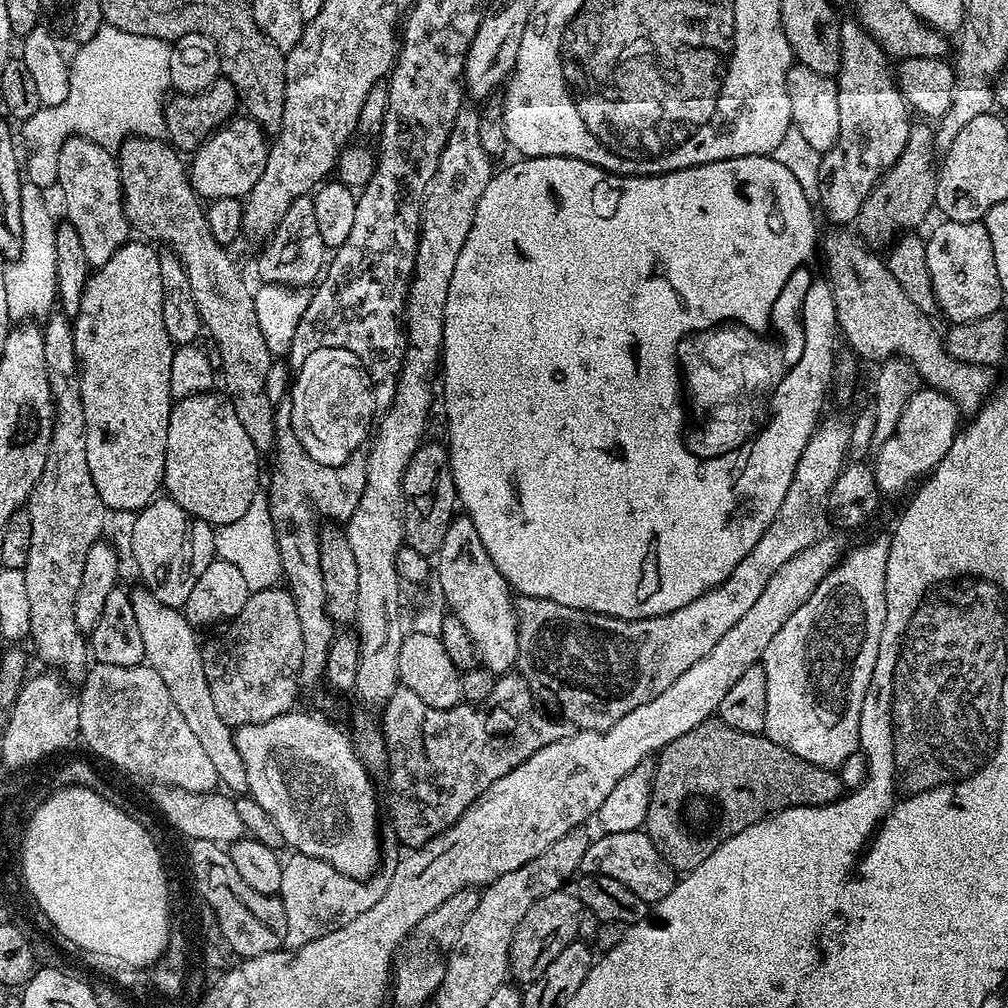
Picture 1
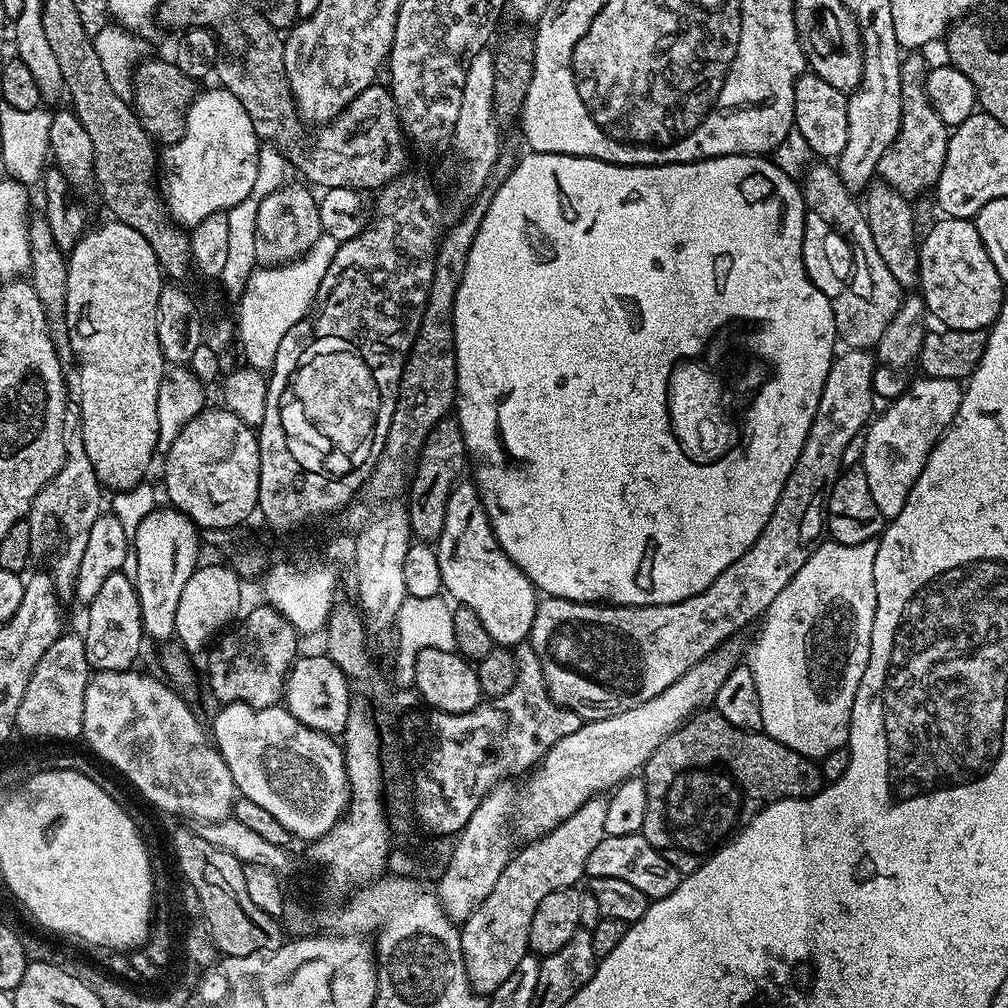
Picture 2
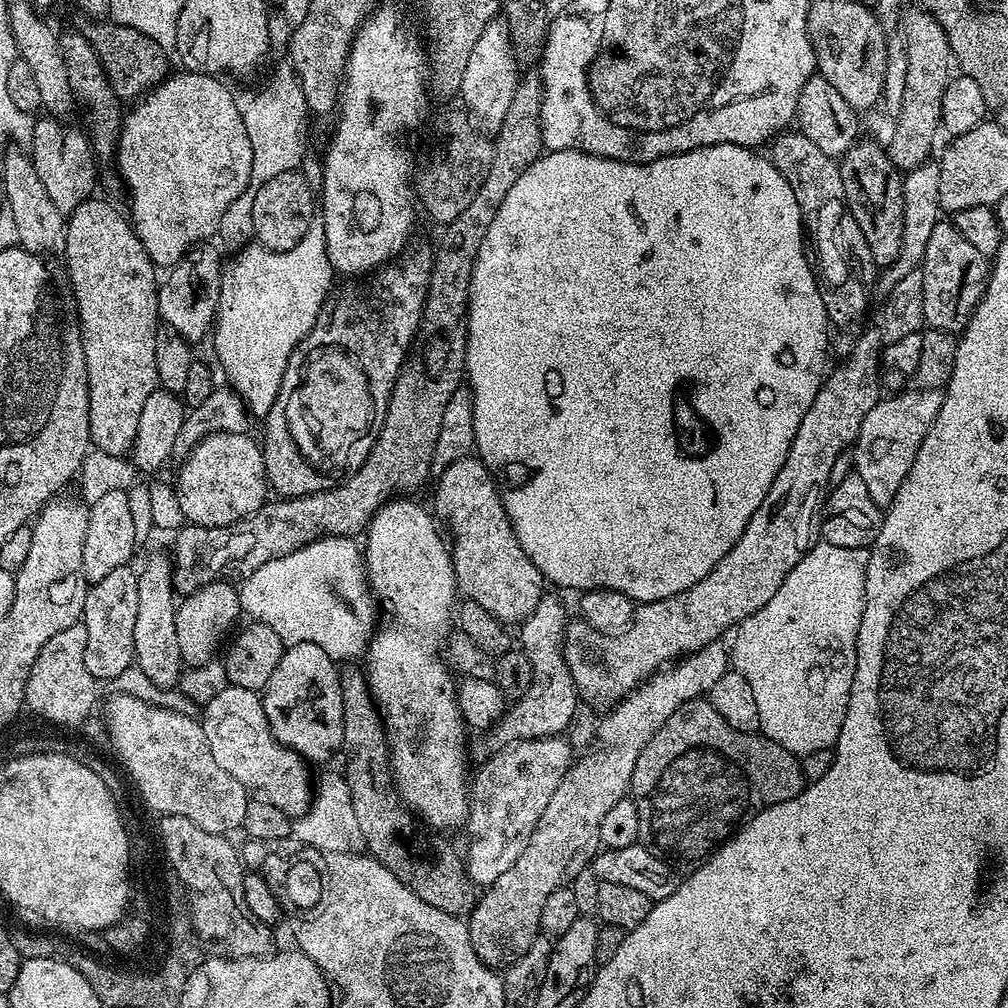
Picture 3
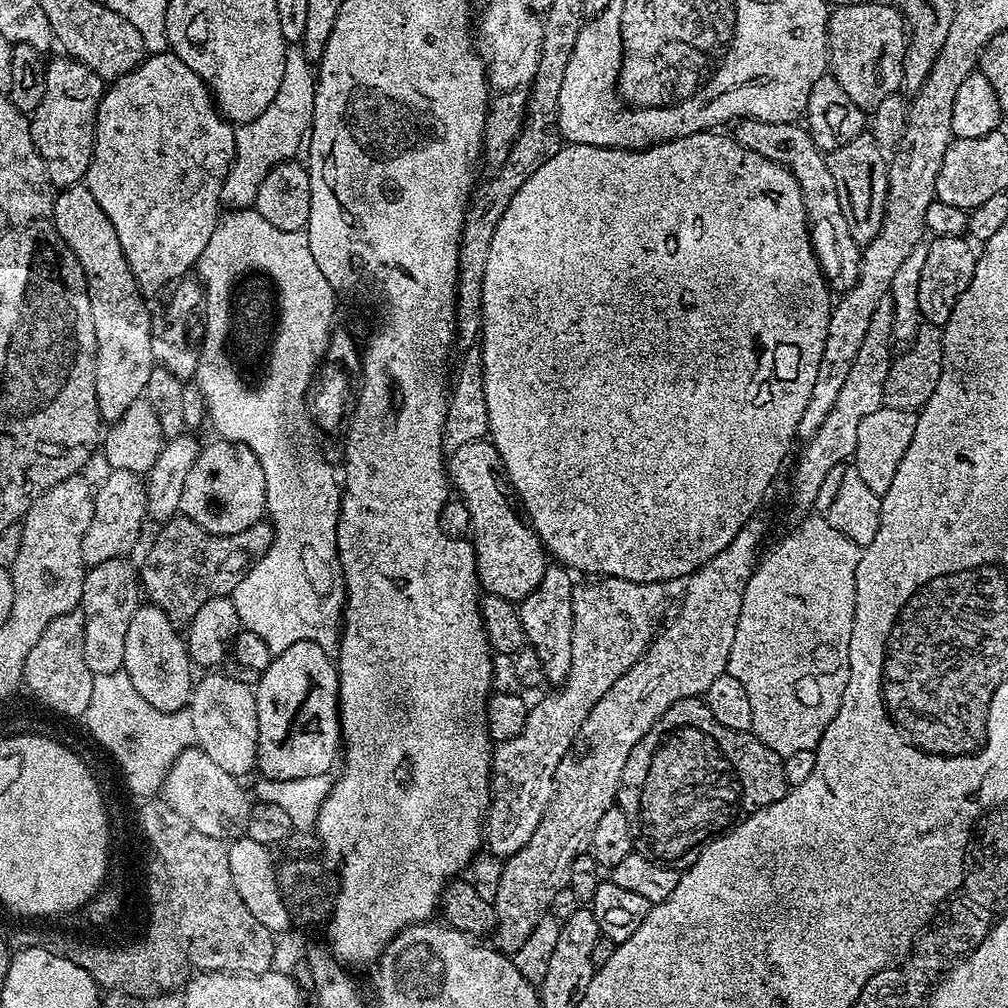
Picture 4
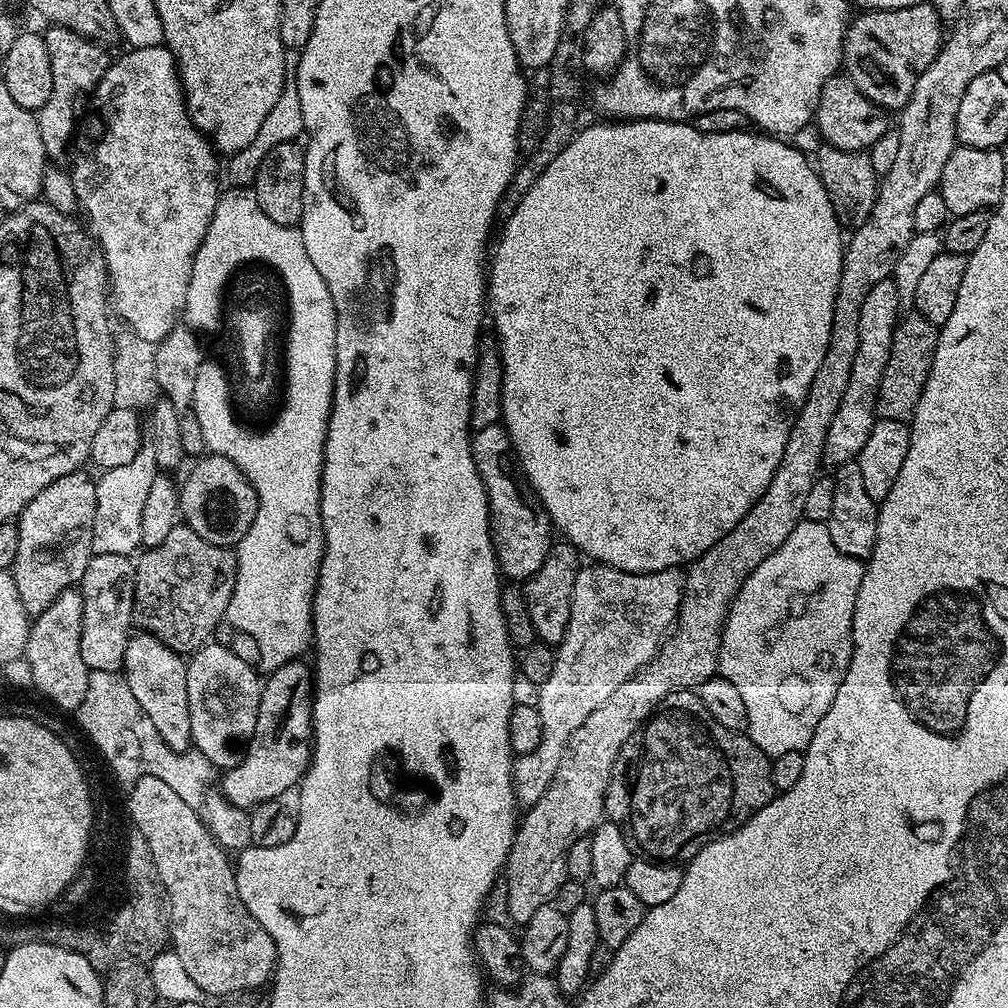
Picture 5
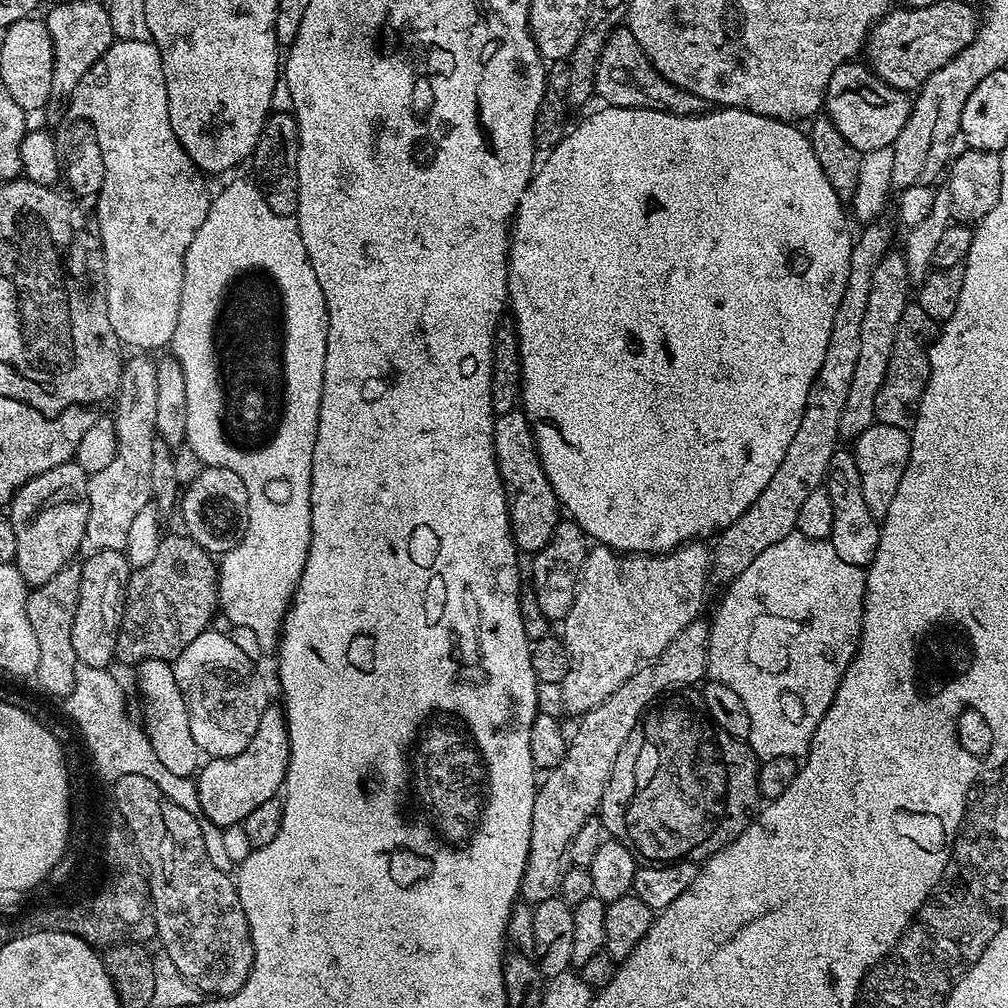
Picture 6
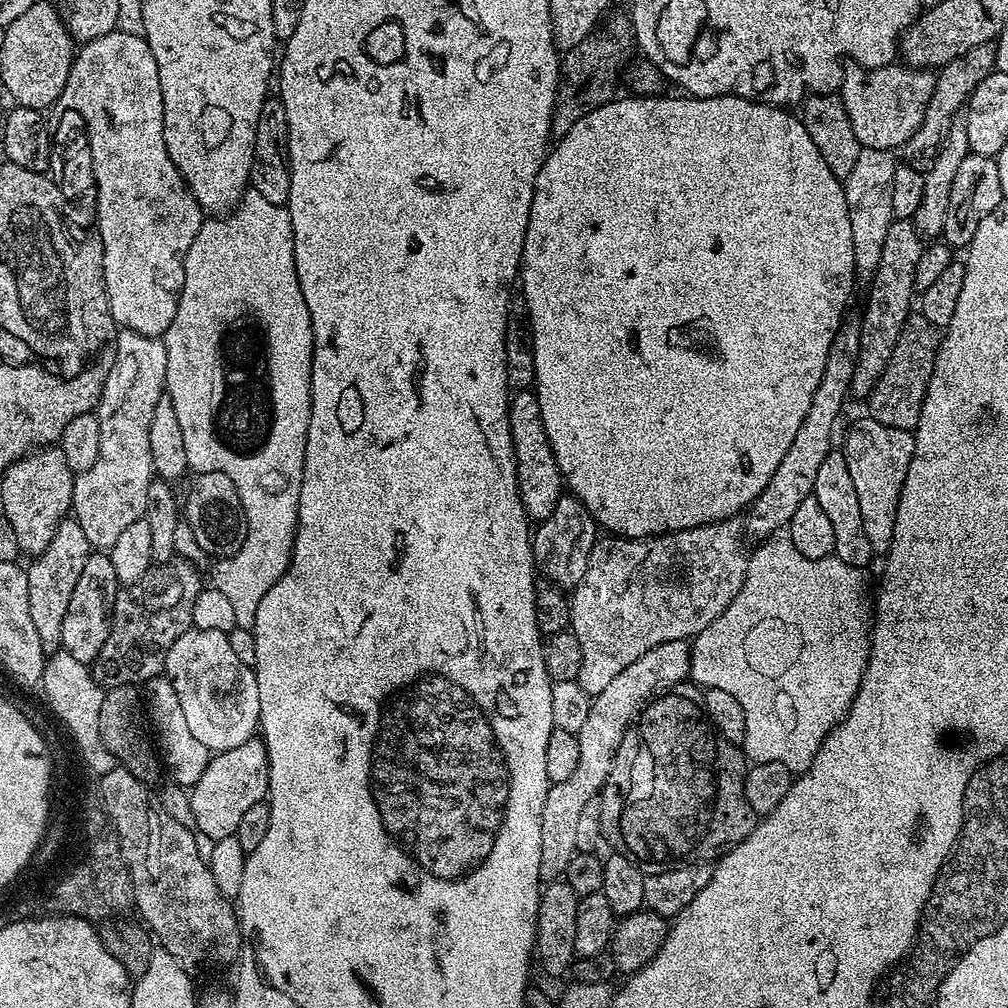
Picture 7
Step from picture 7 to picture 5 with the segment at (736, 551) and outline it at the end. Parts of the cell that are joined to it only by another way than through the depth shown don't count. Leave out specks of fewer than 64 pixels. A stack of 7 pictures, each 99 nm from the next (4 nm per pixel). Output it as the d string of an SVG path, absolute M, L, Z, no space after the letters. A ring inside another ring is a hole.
M592 562L576 573L570 622L563 642L555 649L554 670L538 688L542 742L530 754L517 755L512 766L512 785L521 805L531 806L542 798L574 730L578 730L622 682L650 663L680 615L683 593L684 582L676 570L634 574Z

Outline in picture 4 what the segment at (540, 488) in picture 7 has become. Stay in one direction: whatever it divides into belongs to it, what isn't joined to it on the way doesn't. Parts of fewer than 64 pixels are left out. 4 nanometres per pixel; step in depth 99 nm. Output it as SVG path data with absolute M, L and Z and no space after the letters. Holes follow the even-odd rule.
M488 438L465 442L447 457L446 467L451 487L460 491L464 508L472 519L470 539L472 548L476 551L476 578L479 587L489 596L513 602L526 599L538 586L538 582L542 582L542 574L550 567L550 560L545 553L544 543L540 541L531 523L518 511L502 479L504 464L500 461L498 450Z

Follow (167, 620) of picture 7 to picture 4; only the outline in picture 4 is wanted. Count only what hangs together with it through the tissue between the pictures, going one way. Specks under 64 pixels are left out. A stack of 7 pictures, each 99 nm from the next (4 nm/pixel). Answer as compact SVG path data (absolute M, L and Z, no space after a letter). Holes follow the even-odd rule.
M177 514L163 521L156 541L144 556L144 565L139 565L138 579L142 592L157 608L169 617L181 616L188 622L204 603L216 597L231 597L243 576L253 568L254 561L264 555L272 540L272 526L261 522L242 530L242 534L219 536L202 530L190 518Z

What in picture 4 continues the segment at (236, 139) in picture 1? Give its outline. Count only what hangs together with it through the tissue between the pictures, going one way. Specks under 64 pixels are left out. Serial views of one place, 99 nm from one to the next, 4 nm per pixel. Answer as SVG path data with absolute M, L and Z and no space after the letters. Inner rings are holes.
M170 50L149 55L132 72L127 72L122 78L111 81L107 85L97 108L92 161L89 164L86 183L90 194L94 194L94 198L98 200L98 206L102 206L106 218L110 218L110 222L114 226L114 234L118 234L122 254L126 258L141 292L151 294L151 292L158 291L159 288L167 289L173 282L187 277L191 273L188 271L191 268L193 271L199 265L202 250L206 250L206 242L210 242L210 234L214 234L222 215L219 194L222 192L223 180L226 178L227 172L231 170L232 160L235 158L235 132L235 127L221 116L215 99L208 91L208 85L204 83L203 78L194 74L194 70L190 70L190 66L186 66L186 62L182 62L182 58L178 58Z

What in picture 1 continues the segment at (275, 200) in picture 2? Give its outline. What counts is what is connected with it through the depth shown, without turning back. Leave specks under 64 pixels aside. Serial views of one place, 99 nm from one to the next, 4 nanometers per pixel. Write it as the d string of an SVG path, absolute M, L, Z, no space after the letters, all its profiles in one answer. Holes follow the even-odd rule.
M304 195L292 202L270 236L264 253L256 260L256 272L261 281L264 284L285 284L287 288L315 285L326 267L326 249L318 234L318 214L314 210L313 197Z

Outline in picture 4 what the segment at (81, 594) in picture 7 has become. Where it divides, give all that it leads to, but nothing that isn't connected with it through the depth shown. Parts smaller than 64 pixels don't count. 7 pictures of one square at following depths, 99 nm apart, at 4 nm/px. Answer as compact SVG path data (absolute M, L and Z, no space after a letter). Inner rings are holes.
M121 558L98 562L85 571L79 611L84 614L84 649L86 666L93 676L114 674L124 667L126 658L126 630L134 610L142 603L142 585L131 559Z

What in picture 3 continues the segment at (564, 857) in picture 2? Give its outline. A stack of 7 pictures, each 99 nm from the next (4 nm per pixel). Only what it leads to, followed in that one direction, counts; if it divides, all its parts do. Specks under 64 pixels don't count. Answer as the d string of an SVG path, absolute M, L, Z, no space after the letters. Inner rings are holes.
M720 642L707 644L697 652L688 653L671 666L661 668L619 701L611 709L613 712L601 722L596 736L604 745L586 753L581 760L579 757L578 762L568 769L567 774L558 782L558 790L550 794L550 802L546 802L546 810L542 810L542 818L538 818L538 826L534 826L534 834L530 842L526 842L526 850L518 854L518 862L514 862L514 866L510 866L506 874L498 874L494 883L483 889L482 895L476 901L476 907L467 917L470 942L478 958L482 958L482 962L488 967L507 970L511 964L518 962L518 958L522 958L522 954L526 954L526 950L530 950L530 946L534 946L534 942L541 935L540 919L542 906L546 906L546 898L554 894L554 890L569 887L575 876L591 865L592 857L601 847L602 818L606 818L606 813L629 795L638 754L644 749L648 739L664 725L670 714L674 714L674 710L678 710L678 706L707 697L714 682L718 682L722 674L730 671L730 652L722 645Z

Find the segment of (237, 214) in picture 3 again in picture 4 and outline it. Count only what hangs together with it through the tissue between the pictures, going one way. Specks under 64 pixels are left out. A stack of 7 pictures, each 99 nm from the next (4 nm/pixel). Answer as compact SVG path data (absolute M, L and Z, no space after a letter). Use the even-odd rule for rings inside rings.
M288 45L285 73L273 102L258 118L235 127L235 158L219 194L220 203L225 209L236 211L251 207L270 170L282 162L291 161L299 148L301 151L312 127L314 94L314 70L305 57L303 45Z

